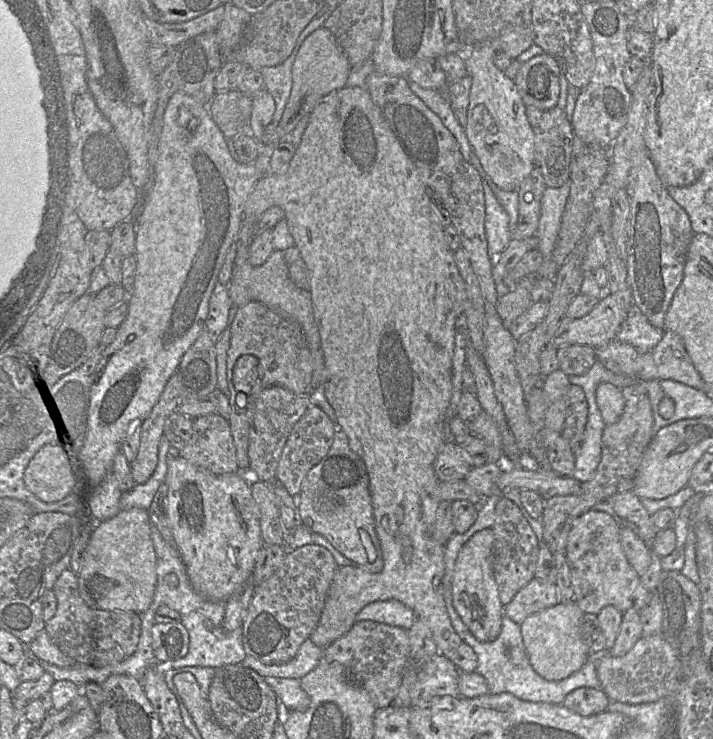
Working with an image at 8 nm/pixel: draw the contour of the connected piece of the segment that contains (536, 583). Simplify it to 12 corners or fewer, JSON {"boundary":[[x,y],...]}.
{"boundary":[[534,577],[504,606],[521,625],[558,603],[556,584]]}

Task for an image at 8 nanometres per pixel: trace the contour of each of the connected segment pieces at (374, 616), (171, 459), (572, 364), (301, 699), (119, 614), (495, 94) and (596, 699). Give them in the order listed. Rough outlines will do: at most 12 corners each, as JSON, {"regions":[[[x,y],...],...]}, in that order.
{"regions":[[[390,599],[369,603],[356,622],[371,620],[408,630],[416,617]],[[169,448],[167,514],[193,589],[227,601],[263,541],[251,485]],[[584,345],[557,350],[558,366],[568,376],[587,373],[596,350]],[[264,677],[284,711],[310,704],[300,679]],[[76,573],[57,577],[44,631],[78,663],[135,652],[139,614],[88,606]],[[482,42],[465,54],[464,129],[491,181],[518,192],[534,132],[514,81]],[[581,687],[563,706],[581,716],[606,711],[602,689]]]}

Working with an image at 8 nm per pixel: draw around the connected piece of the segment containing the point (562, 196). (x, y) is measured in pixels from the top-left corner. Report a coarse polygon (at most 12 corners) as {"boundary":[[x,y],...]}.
{"boundary":[[547,187],[535,232],[543,257],[552,255],[570,191]]}

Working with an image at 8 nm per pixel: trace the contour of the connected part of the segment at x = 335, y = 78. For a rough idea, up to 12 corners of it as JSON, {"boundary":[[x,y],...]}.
{"boundary":[[322,26],[301,44],[278,122],[289,134],[345,87],[347,57]]}

